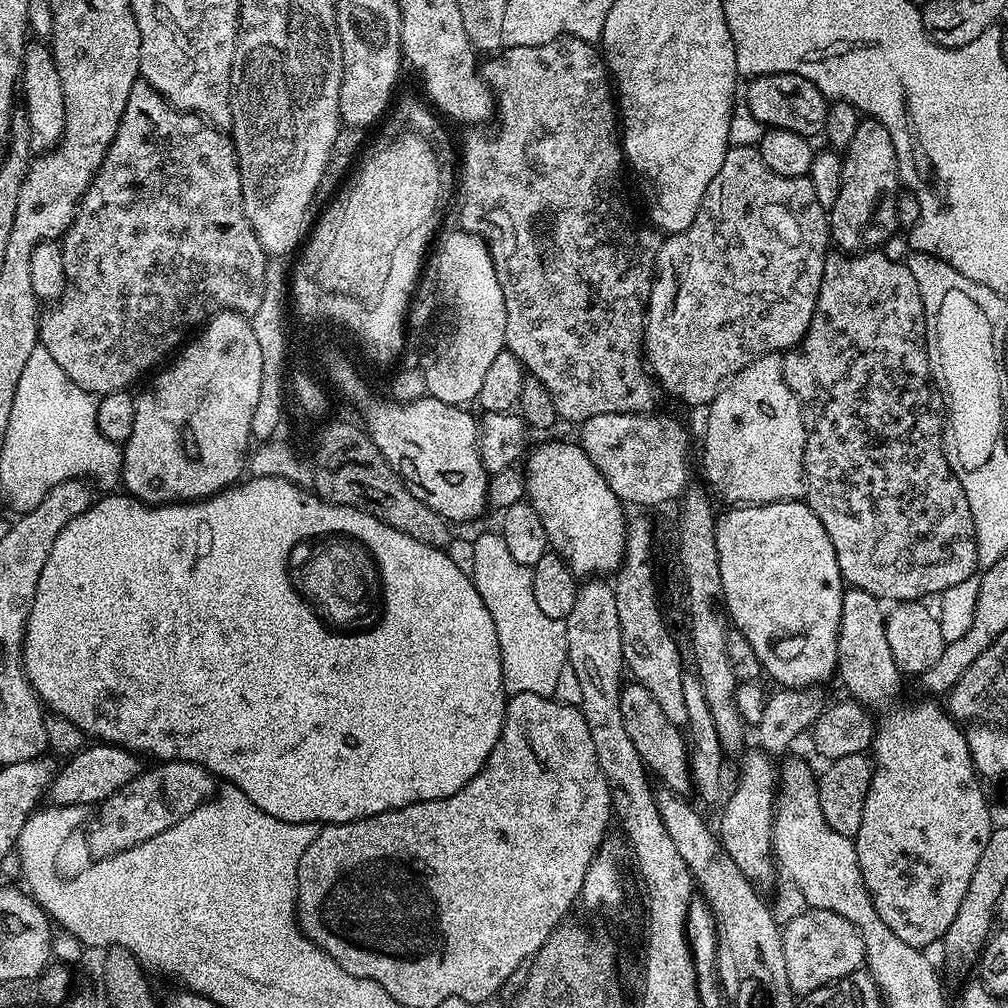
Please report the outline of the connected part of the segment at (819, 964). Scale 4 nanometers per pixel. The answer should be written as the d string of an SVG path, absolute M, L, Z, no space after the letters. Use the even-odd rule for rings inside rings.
M809 907L806 912L783 925L782 931L786 978L790 978L790 986L797 997L803 998L806 994L865 967L862 934L858 934L856 927L846 922L842 914Z

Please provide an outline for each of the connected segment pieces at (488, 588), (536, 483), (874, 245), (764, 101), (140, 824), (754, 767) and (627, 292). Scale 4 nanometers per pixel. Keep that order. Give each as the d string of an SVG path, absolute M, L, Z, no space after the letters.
M499 531L484 532L472 544L472 568L470 567L472 584L482 594L482 602L486 602L486 610L490 610L490 618L494 618L494 630L498 630L498 646L502 654L502 674L504 675L505 693L538 694L554 697L555 687L563 667L568 666L568 639L563 620L549 618L542 614L538 601L534 598L531 567L518 562L510 554L506 542Z
M579 443L540 444L534 448L526 456L526 500L542 518L551 551L568 563L577 578L604 578L615 573L624 561L628 529L625 505L610 490L606 478L598 474L598 466L590 462Z
M871 118L861 119L860 125L854 130L854 138L850 138L850 146L843 149L842 152L842 190L838 190L838 202L834 202L834 206L830 209L830 240L833 245L836 244L841 253L844 254L863 254L879 249L888 241L891 236L897 235L896 228L896 195L902 192L902 181L900 178L900 167L898 166L898 158L894 150L894 142L890 138L890 132L876 120Z
M775 72L769 76L754 76L747 81L748 89L743 89L742 100L744 96L747 110L762 125L768 128L781 128L782 130L790 130L799 136L807 136L816 138L824 131L824 123L828 117L829 101L818 90L818 86L814 86L814 82L810 82L806 78L794 75L793 72Z
M170 760L157 763L156 768L141 771L122 790L118 790L99 805L100 821L92 832L93 857L114 856L136 844L146 842L173 828L198 806L213 799L218 788L217 777L200 764L189 760Z
M747 752L739 757L740 781L737 782L732 797L723 801L725 804L720 814L718 835L724 852L734 858L744 877L757 886L763 886L770 883L772 875L777 875L778 872L772 853L772 813L776 811L778 772L774 764L772 768L774 760L767 752Z
M562 36L542 46L514 46L497 51L482 64L484 83L492 92L494 112L500 116L496 136L483 136L476 130L473 136L464 140L462 167L458 172L458 198L460 194L460 224L463 231L480 237L488 245L488 253L502 286L502 298L506 310L506 334L504 342L507 351L520 359L525 369L554 398L556 415L561 421L583 422L592 416L607 412L638 412L648 414L656 404L658 385L646 363L644 354L644 321L646 305L652 293L656 254L660 250L662 236L651 226L638 228L620 216L624 208L612 195L620 180L620 164L625 163L621 137L618 135L618 108L614 103L614 88L610 83L610 73L601 53L589 41L573 36Z

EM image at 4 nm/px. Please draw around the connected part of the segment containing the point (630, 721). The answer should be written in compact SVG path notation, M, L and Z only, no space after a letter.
M628 682L620 689L620 705L622 706L622 723L626 725L626 735L634 742L634 750L638 750L638 758L642 758L644 767L649 773L660 775L659 783L665 788L681 794L693 791L692 769L690 767L690 748L682 733L681 725L670 722L662 706L654 699L654 694L646 690L646 686Z

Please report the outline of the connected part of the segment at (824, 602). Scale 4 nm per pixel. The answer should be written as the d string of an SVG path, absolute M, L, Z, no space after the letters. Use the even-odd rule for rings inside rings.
M779 500L776 504L754 504L751 506L732 506L729 512L721 511L716 517L716 541L718 542L718 566L722 570L722 590L724 606L728 609L728 619L735 631L746 634L746 642L754 646L754 654L758 654L758 662L765 673L768 672L777 680L777 685L784 688L808 689L823 685L823 680L833 679L836 672L836 655L838 654L838 626L842 618L842 598L845 582L840 575L838 558L822 522L810 510L807 503L800 500Z

